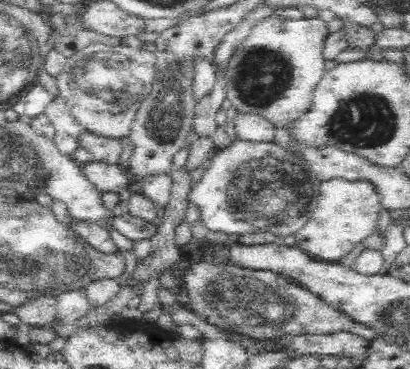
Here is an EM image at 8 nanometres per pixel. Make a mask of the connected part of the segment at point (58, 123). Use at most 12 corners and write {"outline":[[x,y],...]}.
{"outline":[[60,96],[44,113],[53,124],[53,141],[74,158],[84,127]]}

